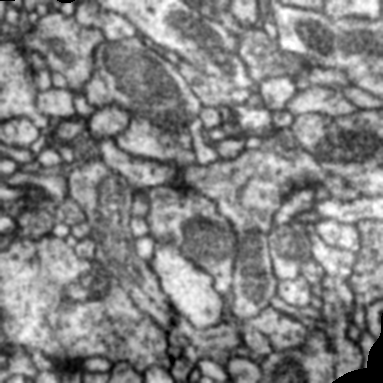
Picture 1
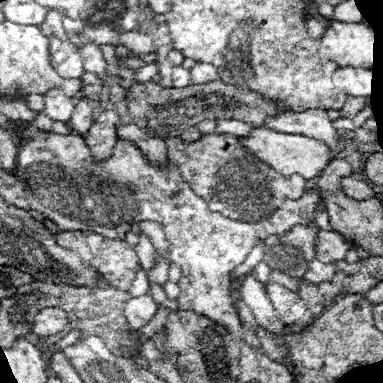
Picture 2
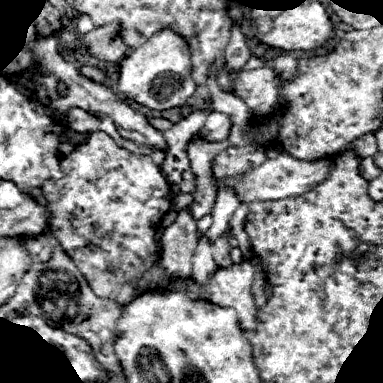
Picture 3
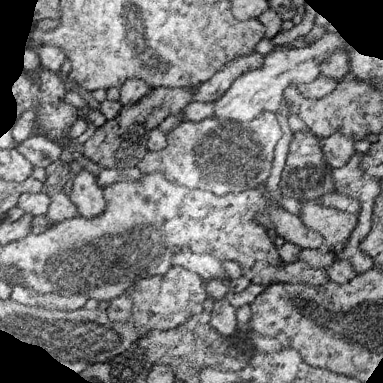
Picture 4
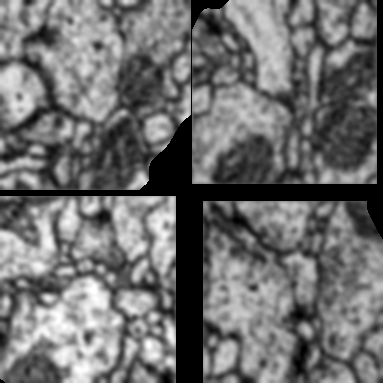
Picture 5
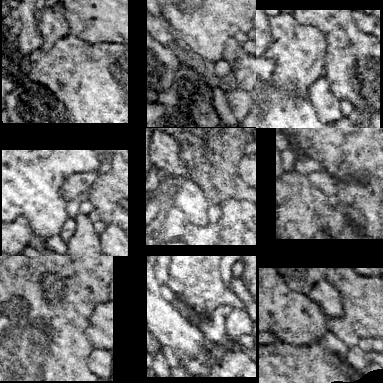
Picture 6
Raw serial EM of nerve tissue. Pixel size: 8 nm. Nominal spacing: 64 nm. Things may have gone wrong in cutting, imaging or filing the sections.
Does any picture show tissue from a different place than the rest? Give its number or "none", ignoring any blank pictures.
3

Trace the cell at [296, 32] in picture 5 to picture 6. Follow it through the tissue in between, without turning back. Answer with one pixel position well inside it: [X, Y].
[240, 101]

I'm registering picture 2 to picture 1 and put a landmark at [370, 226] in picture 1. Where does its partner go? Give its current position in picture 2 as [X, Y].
[297, 341]

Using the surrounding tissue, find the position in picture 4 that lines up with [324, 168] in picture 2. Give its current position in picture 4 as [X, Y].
[282, 92]

